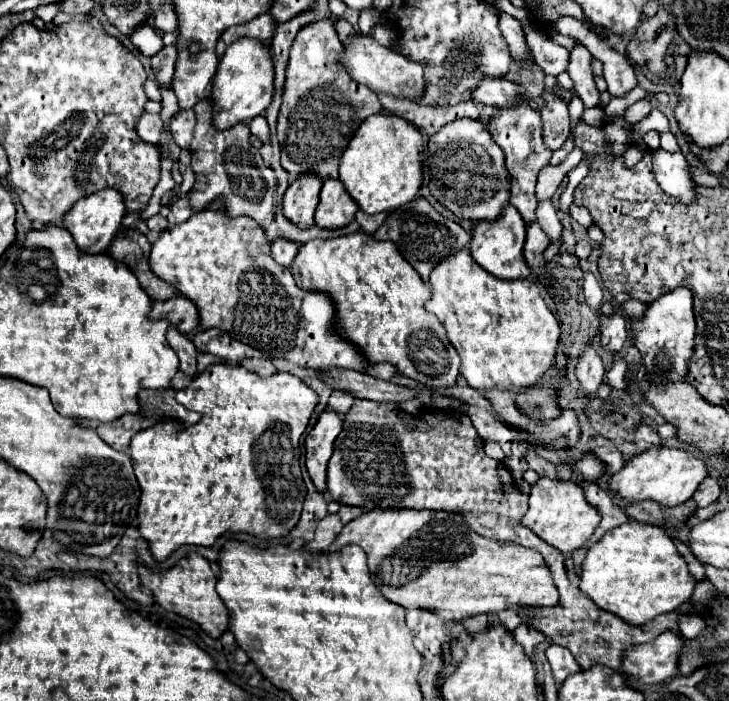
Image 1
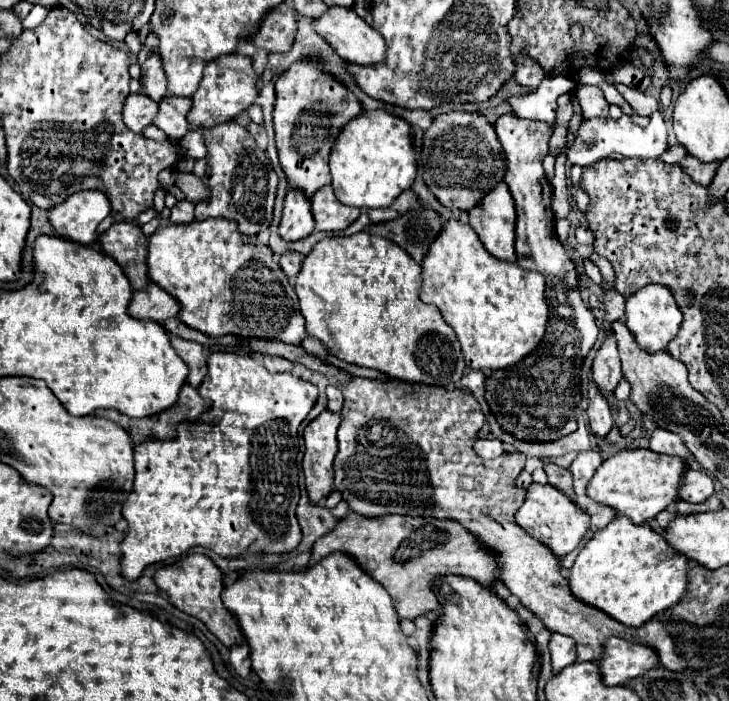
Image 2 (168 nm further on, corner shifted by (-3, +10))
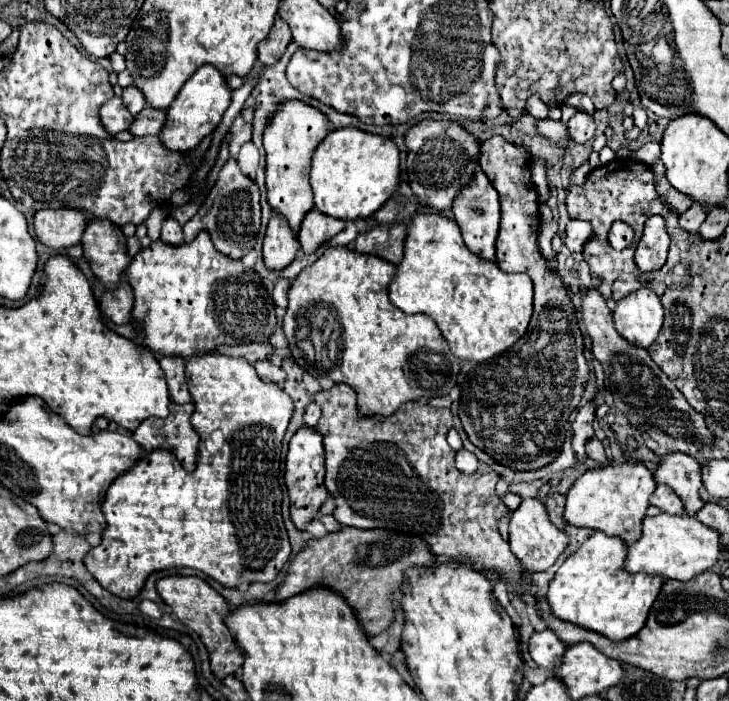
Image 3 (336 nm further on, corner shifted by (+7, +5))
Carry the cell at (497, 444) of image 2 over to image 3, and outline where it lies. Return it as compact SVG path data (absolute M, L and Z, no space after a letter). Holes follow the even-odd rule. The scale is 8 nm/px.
M459 450L457 452L457 468L463 474L473 474L479 468L479 460L475 458L475 454L471 454L469 450Z

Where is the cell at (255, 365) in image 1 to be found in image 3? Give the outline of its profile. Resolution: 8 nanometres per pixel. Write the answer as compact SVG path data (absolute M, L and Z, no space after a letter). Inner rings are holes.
M269 360L255 362L255 370L257 370L259 378L265 380L265 382L275 382L275 384L279 384L279 386L285 382L285 372L283 372L283 368L271 364Z

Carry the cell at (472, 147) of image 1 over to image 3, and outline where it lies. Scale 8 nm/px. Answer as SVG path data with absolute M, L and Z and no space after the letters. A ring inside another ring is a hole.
M421 120L407 130L405 146L409 186L417 200L439 212L449 210L453 198L473 178L473 170L479 164L479 142L457 122Z

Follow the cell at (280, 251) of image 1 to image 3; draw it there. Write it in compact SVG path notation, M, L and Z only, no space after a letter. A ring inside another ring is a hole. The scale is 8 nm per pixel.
M285 278L277 280L275 290L273 290L273 302L275 302L277 308L287 306L287 292L289 292L289 280L285 280Z

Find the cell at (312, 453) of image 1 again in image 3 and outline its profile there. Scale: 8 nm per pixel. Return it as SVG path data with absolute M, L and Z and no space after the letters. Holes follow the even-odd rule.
M299 428L289 442L287 464L285 464L285 484L289 490L289 512L297 530L305 530L305 526L319 514L321 504L329 496L325 484L325 458L323 458L323 440L315 428Z

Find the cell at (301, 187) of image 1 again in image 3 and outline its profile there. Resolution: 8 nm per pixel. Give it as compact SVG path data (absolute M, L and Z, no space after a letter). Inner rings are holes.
M277 214L271 216L265 242L263 242L263 262L269 270L283 270L293 262L293 258L299 252L299 240L293 236L289 226L285 224L285 218L279 218Z

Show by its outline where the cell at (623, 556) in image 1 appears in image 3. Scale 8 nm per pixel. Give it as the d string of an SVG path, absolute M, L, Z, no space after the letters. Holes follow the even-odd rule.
M593 532L575 554L571 554L549 582L547 602L551 612L569 624L599 632L611 642L621 642L637 634L647 620L663 580L649 574L627 574L623 570L625 542L621 538Z

